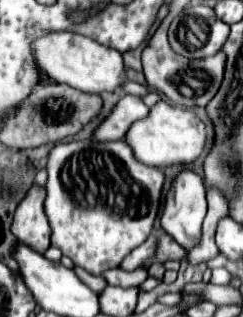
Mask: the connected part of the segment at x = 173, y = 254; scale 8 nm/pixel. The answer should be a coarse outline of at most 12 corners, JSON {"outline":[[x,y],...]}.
{"outline":[[169,234],[159,236],[157,254],[145,268],[155,262],[181,260],[187,254]]}

